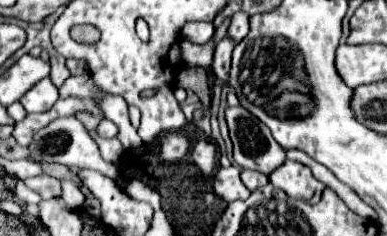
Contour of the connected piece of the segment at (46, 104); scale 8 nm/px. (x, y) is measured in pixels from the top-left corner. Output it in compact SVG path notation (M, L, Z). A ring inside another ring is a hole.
M44 78L36 82L20 102L26 108L26 112L34 114L34 112L50 110L56 100L58 100L58 88L52 84L50 78Z

